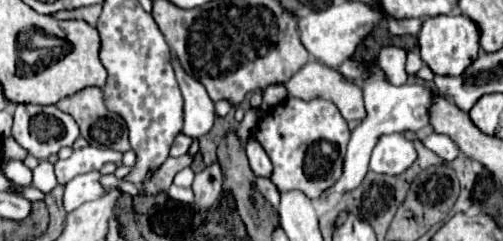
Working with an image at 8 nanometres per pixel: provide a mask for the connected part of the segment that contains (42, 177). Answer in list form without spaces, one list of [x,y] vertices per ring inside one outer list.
[[[42,161],[36,169],[34,169],[34,187],[38,187],[44,193],[50,193],[56,185],[58,185],[57,178],[54,172],[54,165],[48,161]]]

